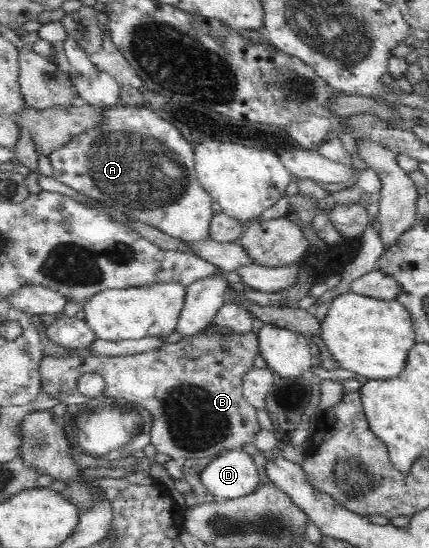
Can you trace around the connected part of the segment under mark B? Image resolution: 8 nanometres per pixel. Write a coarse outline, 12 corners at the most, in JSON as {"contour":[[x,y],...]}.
{"contour":[[196,333],[116,357],[45,356],[41,391],[142,405],[159,457],[254,444],[243,377],[259,333]]}

